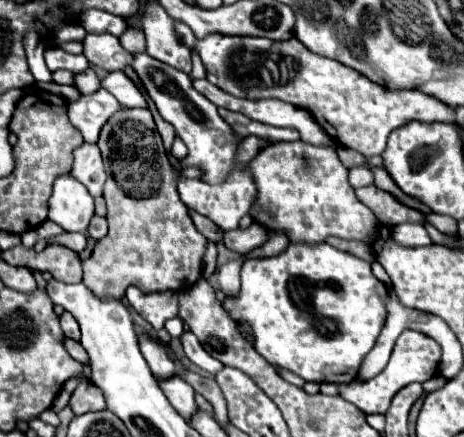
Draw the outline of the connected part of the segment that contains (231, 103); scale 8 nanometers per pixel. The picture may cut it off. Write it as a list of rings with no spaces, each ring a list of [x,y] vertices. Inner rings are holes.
[[[194,80],[194,88],[204,94],[210,102],[214,102],[216,106],[220,108],[226,108],[226,110],[234,110],[234,112],[242,112],[244,116],[250,116],[252,120],[258,120],[258,122],[264,122],[264,124],[272,124],[272,126],[290,126],[290,128],[296,128],[302,136],[304,142],[308,144],[316,144],[316,146],[322,146],[322,144],[330,144],[330,136],[318,126],[318,122],[310,116],[310,112],[298,108],[298,106],[292,106],[292,104],[286,104],[286,102],[280,102],[280,100],[246,100],[246,98],[234,98],[226,92],[222,92],[220,88],[216,88],[214,84],[210,84],[208,80]]]

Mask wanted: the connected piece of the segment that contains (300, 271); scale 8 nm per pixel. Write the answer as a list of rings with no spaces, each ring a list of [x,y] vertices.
[[[290,242],[288,248],[284,252],[280,252],[278,256],[270,256],[270,258],[260,258],[260,260],[246,260],[246,264],[242,266],[242,286],[240,286],[240,292],[238,296],[232,296],[232,298],[226,298],[222,302],[222,308],[228,312],[228,316],[236,322],[246,322],[256,338],[256,350],[258,354],[262,354],[270,364],[278,364],[286,370],[290,370],[292,374],[300,376],[302,380],[306,382],[334,382],[334,384],[342,384],[342,382],[352,382],[356,380],[356,374],[358,374],[358,368],[360,368],[360,362],[362,358],[372,350],[380,330],[382,330],[382,324],[386,320],[386,308],[384,308],[384,296],[382,296],[382,290],[386,290],[386,286],[372,274],[370,270],[370,262],[366,260],[360,260],[348,252],[342,252],[342,250],[336,250],[332,248],[330,244],[322,242],[322,244],[306,244],[306,242]]]

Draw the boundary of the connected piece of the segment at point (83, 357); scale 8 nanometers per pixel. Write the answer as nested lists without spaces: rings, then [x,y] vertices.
[[[66,340],[66,342],[64,342],[64,346],[66,346],[66,350],[70,352],[70,356],[72,356],[74,360],[78,360],[78,362],[82,362],[82,364],[88,364],[88,362],[90,362],[90,358],[88,358],[88,354],[86,354],[86,350],[82,348],[82,344],[80,344],[80,342]]]

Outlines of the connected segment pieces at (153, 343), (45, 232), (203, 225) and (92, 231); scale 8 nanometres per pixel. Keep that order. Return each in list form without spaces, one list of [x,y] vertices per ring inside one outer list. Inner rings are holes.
[[[140,332],[140,350],[142,350],[142,356],[146,358],[152,374],[158,380],[164,380],[176,372],[176,366],[168,356],[166,346],[160,344],[156,338],[148,336],[146,332]]]
[[[49,219],[38,226],[38,228],[36,228],[36,232],[38,233],[39,237],[44,239],[50,239],[65,233],[65,231],[60,226]]]
[[[188,210],[188,212],[190,212],[192,222],[196,224],[196,228],[198,228],[206,238],[216,240],[216,242],[220,242],[220,240],[222,240],[222,230],[220,230],[212,220],[208,220],[206,216],[202,216],[202,214],[194,212],[194,210]]]
[[[94,216],[92,222],[90,222],[90,228],[88,228],[88,234],[94,238],[94,240],[100,240],[104,238],[108,232],[108,224],[106,224],[106,218],[100,218],[100,216]]]

